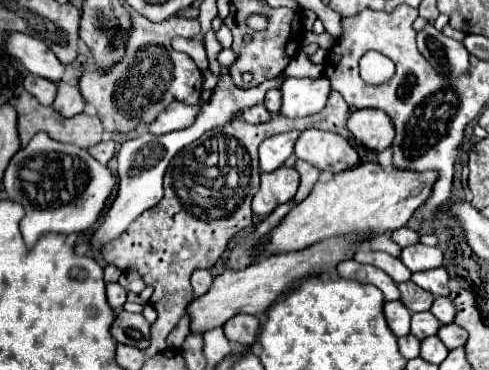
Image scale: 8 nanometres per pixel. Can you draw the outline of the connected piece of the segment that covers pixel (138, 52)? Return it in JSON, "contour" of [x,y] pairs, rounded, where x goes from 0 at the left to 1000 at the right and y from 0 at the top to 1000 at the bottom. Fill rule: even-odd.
{"contour":[[[270,43],[274,86],[258,97],[258,146],[233,189],[204,205],[200,189],[172,189],[164,211],[164,249],[180,281],[188,281],[200,314],[233,324],[245,362],[266,362],[282,330],[307,335],[323,303],[348,276],[368,270],[376,281],[401,281],[413,254],[413,195],[384,146],[356,141],[348,114],[356,97],[393,103],[409,86],[401,54],[372,54],[352,43],[335,59],[307,59],[290,43]]]}

